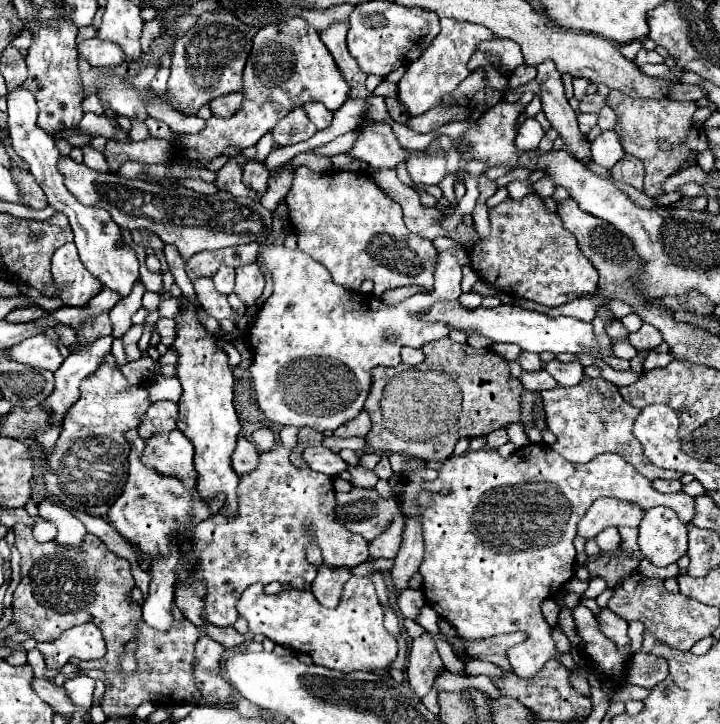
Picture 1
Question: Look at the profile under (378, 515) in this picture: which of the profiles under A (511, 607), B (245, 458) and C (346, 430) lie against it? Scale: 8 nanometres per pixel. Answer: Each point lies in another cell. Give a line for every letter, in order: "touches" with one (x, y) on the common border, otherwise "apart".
A: touches (398, 504)
B: apart
C: apart

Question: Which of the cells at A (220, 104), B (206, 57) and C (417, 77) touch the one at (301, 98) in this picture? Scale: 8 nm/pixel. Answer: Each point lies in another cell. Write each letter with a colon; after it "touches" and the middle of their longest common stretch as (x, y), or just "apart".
A: touches (234, 113)
B: touches (246, 60)
C: apart

